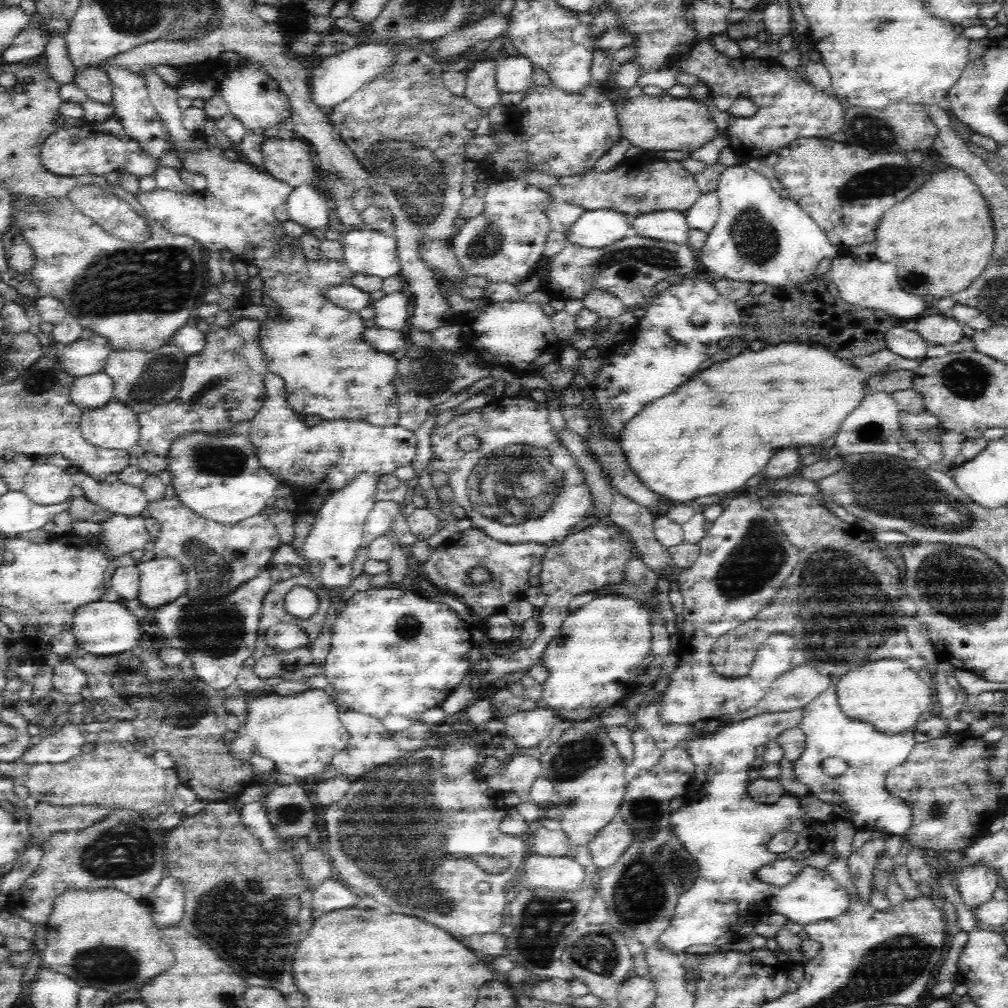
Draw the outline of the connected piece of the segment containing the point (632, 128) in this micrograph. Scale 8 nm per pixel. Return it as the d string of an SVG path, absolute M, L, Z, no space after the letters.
M643 93L630 102L626 102L623 97L617 99L616 109L621 135L630 140L631 144L639 146L642 152L678 150L690 155L722 134L712 117L710 107L700 99L676 98L663 93L659 96L649 96Z

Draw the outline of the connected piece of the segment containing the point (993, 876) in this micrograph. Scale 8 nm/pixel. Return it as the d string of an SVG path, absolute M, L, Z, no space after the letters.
M974 864L962 868L957 874L957 892L962 904L976 915L976 908L990 902L994 891L1001 884L998 872L983 864Z

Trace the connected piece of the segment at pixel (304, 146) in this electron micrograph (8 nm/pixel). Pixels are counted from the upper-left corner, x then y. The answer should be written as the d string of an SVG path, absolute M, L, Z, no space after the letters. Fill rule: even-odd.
M265 136L261 146L262 170L293 189L317 179L319 170L312 167L309 144L302 138Z

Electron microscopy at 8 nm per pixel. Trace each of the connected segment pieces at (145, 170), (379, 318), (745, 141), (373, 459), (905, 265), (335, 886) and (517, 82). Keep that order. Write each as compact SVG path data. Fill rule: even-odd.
M114 101L110 102L112 106L112 114L110 114L102 122L87 122L84 126L60 126L54 132L50 132L48 137L44 138L39 148L39 159L42 166L56 176L84 176L91 174L92 176L105 177L106 174L125 174L126 176L135 176L136 178L150 178L160 168L160 158L152 156L134 139L130 138L122 125L122 121L118 119L116 111L114 111Z
M402 290L388 293L373 301L371 307L376 313L376 325L392 331L406 331L410 322L410 299Z
M699 40L688 54L677 60L677 66L685 73L702 78L710 89L712 104L720 111L730 110L736 98L746 96L756 104L756 114L744 118L731 115L727 136L735 147L754 150L758 156L777 153L798 138L827 138L843 131L845 109L837 96L826 94L808 84L796 69L786 69L768 58L743 56L738 59L724 56L710 41Z
M266 372L265 375L265 388L267 391L267 398L265 404L262 406L262 409L259 410L258 414L249 422L250 426L248 429L248 435L246 440L248 444L253 448L253 453L255 454L256 459L258 459L258 463L260 463L260 467L264 468L264 471L270 475L274 480L281 483L283 488L288 489L289 498L291 502L291 498L295 500L293 504L295 504L295 511L290 512L293 518L295 519L298 516L306 516L306 514L312 515L312 500L319 500L323 505L332 494L336 494L336 492L340 492L342 488L346 488L348 484L352 484L354 482L354 478L362 475L363 473L366 475L374 475L374 477L381 477L382 475L395 475L396 470L399 468L404 468L411 465L412 460L415 458L416 449L417 449L417 438L414 432L411 430L406 430L404 427L399 424L396 426L372 426L366 422L348 422L347 420L336 420L336 421L325 421L316 426L316 428L310 427L304 422L303 416L300 416L298 413L294 412L290 409L290 406L287 402L286 397L286 388L284 387L284 383L281 376L278 376L273 373Z
M942 166L936 172L930 171L928 180L920 190L912 192L902 202L894 204L882 218L876 230L875 255L884 262L896 262L898 276L904 290L912 294L932 294L946 296L968 288L968 284L988 266L994 246L994 221L986 197L970 175L959 168Z
M336 877L326 880L320 888L312 892L310 910L312 910L312 918L320 918L326 912L334 912L334 910L342 910L342 908L350 908L356 904L355 894L350 893L344 885L338 884Z
M506 55L498 58L496 88L504 92L520 92L532 86L534 63L524 55Z

